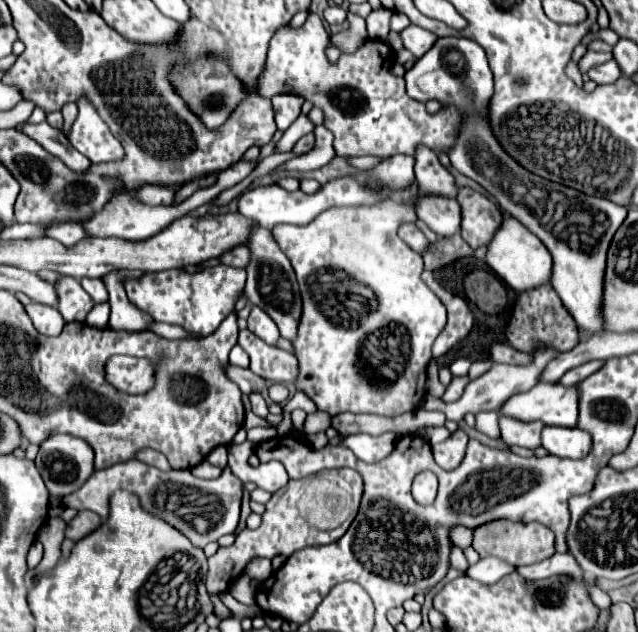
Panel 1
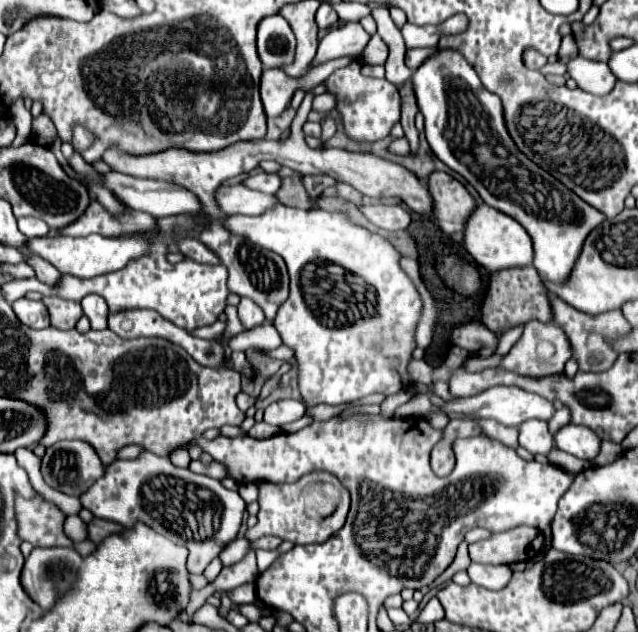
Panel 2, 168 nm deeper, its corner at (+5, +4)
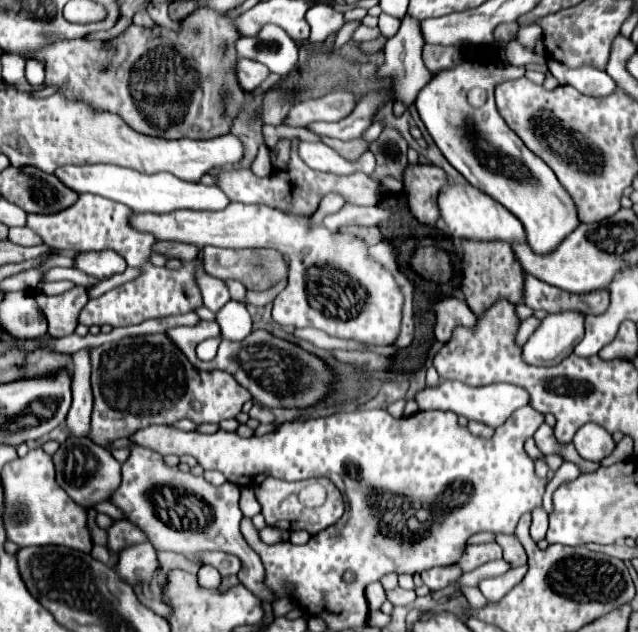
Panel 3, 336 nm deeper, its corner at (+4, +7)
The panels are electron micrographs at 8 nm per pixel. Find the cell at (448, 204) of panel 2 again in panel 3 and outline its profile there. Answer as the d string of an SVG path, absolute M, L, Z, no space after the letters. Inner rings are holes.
M407 165L403 171L403 189L407 193L409 211L419 223L435 225L439 219L437 193L447 183L447 175L435 165Z

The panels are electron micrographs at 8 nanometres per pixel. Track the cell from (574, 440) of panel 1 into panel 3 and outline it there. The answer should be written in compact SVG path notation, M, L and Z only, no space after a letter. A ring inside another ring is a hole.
M595 423L583 425L583 429L579 429L579 433L575 433L573 443L575 443L577 453L583 459L597 461L597 463L601 459L605 459L607 455L611 455L615 449L615 441L613 441L611 433Z

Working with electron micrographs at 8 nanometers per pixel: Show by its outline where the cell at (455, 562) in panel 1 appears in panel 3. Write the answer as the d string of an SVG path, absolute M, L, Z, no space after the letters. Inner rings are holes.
M463 587L461 591L465 593L465 597L467 597L469 605L471 605L471 611L479 611L481 607L487 605L487 599L483 597L483 593L477 587Z

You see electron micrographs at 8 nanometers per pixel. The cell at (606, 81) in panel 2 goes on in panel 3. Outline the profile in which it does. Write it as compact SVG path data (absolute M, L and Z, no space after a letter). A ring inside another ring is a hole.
M547 61L551 75L559 81L559 85L571 85L583 95L589 97L607 97L615 91L615 81L605 71L599 71L595 67L585 69L567 69L565 65L559 65L559 61Z

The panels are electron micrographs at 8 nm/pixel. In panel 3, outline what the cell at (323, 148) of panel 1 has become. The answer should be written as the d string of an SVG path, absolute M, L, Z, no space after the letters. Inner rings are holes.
M333 91L319 99L307 99L293 105L283 125L301 127L313 121L341 121L355 109L355 95L349 91Z

